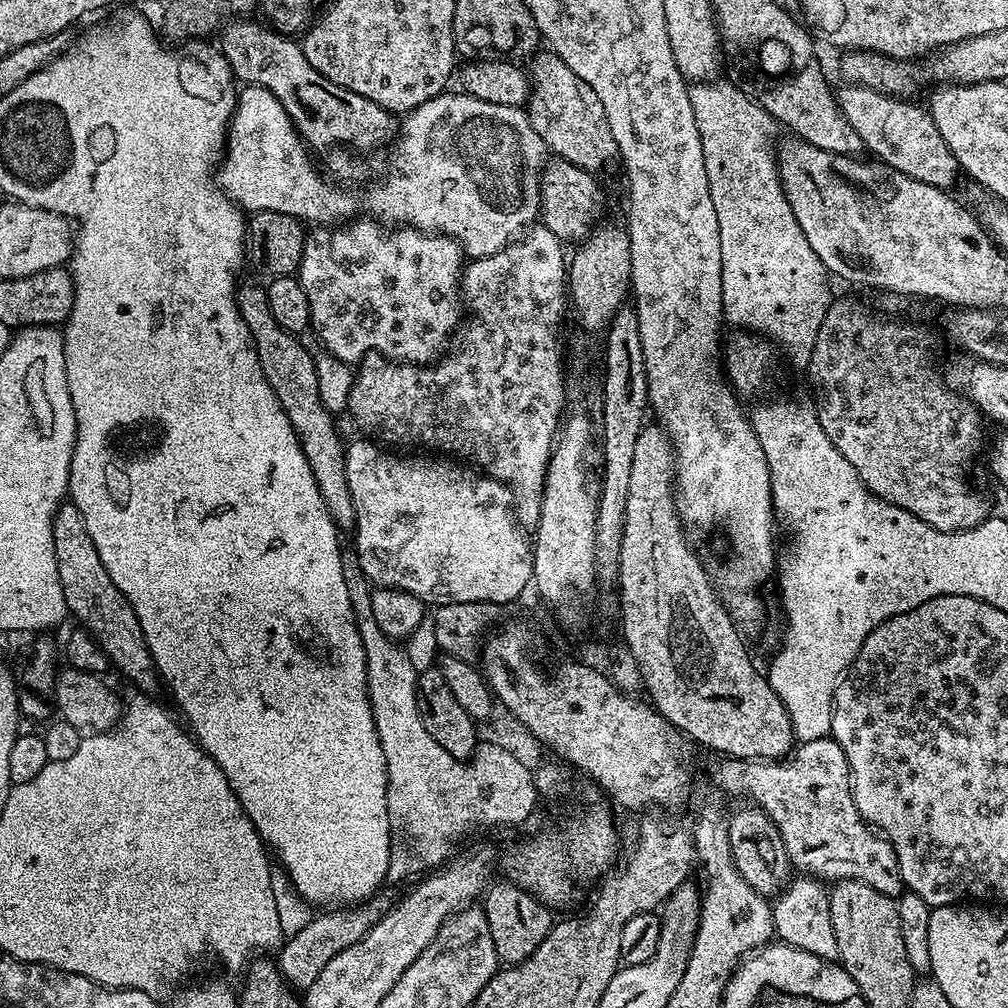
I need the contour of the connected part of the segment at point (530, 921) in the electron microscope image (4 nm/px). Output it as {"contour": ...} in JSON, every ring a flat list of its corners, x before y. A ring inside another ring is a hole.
{"contour":[[511,882,503,883,493,883,483,893,482,907,486,914,486,922,490,926,490,938,494,938,497,957,505,965,515,966,530,954,534,954,534,950,538,950,542,938,546,938,546,934,552,928,554,917,548,913,551,912,549,905,537,900,525,888]]}

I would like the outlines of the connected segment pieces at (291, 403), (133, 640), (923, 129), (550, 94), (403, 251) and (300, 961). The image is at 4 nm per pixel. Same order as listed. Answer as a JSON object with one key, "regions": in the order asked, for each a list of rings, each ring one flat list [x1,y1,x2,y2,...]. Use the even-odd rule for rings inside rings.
{"regions":[[[241,283,236,290,236,305,240,308,240,316,246,322,248,333,252,336,252,346,258,354,258,362,262,372,266,374,266,382,274,390,278,402,290,418,292,429,300,439,302,450,306,454,306,462,310,462,310,470,314,474,314,482,318,482,318,490,330,510,332,520,337,529,355,529,356,515,354,504,350,498,350,486,346,482,346,462,344,461,345,441,340,441,340,432,320,397,322,386,316,373,316,357,307,352,299,344,293,333,282,330,278,322,274,322,274,314,270,314,268,305,268,289,261,284]],[[70,502,61,503,52,519,52,533,54,558,58,562,58,578,62,582,62,594,66,598,69,613,73,617,76,615,80,619,77,621,91,632,92,637,108,655,111,667,117,668,132,683,133,689,155,693,158,673,156,663,153,662,144,641,142,626,122,590,118,590,118,586,110,582,110,574,106,574,102,558,98,558,94,538,90,538,90,530,86,530,86,522,82,522,78,506]],[[845,83,843,87,841,92,835,93,842,114,846,114,846,122,858,130,858,138,862,138,865,149,869,153,872,151,881,165,918,178,918,182,927,185,945,190,953,187,960,167,927,107,919,108,908,100,900,100,904,98,899,95,879,92,861,84]],[[551,50,537,51,530,63,530,91,526,101,530,126,534,126,538,138,542,138,545,149,553,157,584,168,587,172,599,173,599,168,604,168,612,159,617,159,618,149,614,134,610,134,610,122,606,122,606,110,602,110,598,94,594,94,594,90,590,90,590,86,582,82,582,78,578,78,578,74,574,74,574,70,570,70,570,66,566,66,566,62,562,62,562,58,558,58]],[[375,218,356,219,339,226,313,227,304,237,298,279,310,302,311,331,316,331,324,343,323,351,349,366,359,365,370,352,393,362,425,366,439,360,462,324,460,278,466,267,464,249,449,236,407,226,393,230]],[[378,892,357,905,321,911,324,913,314,917,298,929,288,942,286,940,281,945,279,949,281,952,278,958,276,957,276,965,285,981,293,989,307,991,307,988,314,984,314,980,326,966,326,962,334,958,335,954,340,954,342,950,348,949,362,940,366,933,389,912,393,903,393,897,390,898,383,892]]]}

